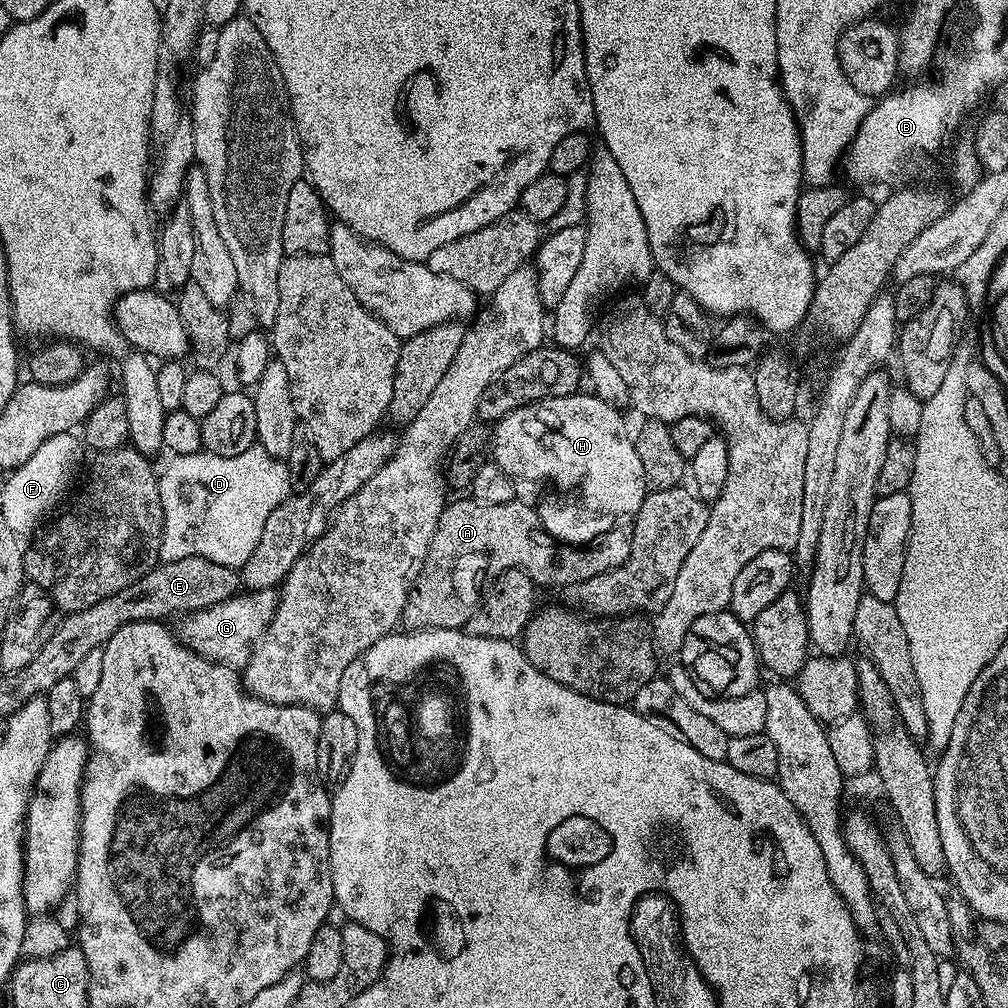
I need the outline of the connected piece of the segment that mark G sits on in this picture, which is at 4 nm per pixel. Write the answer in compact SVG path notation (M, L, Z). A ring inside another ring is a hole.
M276 588L241 591L226 598L226 602L206 606L206 610L187 613L179 621L181 622L180 628L178 627L180 641L202 658L225 664L227 668L243 669L252 656L253 648L260 643L264 633L267 632L279 601L280 594Z

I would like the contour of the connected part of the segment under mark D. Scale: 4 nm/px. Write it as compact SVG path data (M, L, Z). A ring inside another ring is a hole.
M254 446L243 454L234 454L234 458L201 450L185 456L172 456L169 461L164 473L161 471L158 476L164 515L161 561L197 556L210 558L210 562L218 562L227 568L243 569L250 554L254 554L254 546L258 546L258 538L262 538L266 518L270 518L270 514L274 514L274 510L293 495L287 463L271 456L259 446Z

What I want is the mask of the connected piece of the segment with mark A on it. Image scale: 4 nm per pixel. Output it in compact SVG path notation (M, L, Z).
M471 498L456 500L453 504L452 501L445 503L438 518L438 526L434 530L434 538L430 542L428 556L411 581L402 617L403 627L408 630L463 629L471 616L479 611L482 593L489 587L490 582L511 568L520 568L537 586L545 584L548 588L564 590L573 584L581 584L598 574L608 572L611 568L622 566L622 562L630 558L632 534L627 527L613 526L608 532L602 533L595 546L576 547L572 544L563 544L543 528L537 509L528 504L531 503L520 498L498 506L479 504L477 500Z

